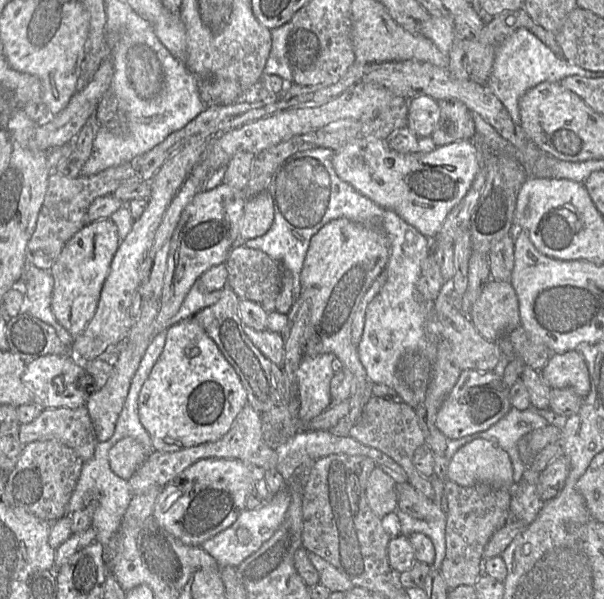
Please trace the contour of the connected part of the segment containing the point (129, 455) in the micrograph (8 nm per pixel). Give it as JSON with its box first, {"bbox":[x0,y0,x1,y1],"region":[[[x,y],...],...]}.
{"bbox":[108,437,150,481],"region":[[[125,437],[108,452],[110,468],[117,476],[129,481],[150,454],[139,441]]]}

